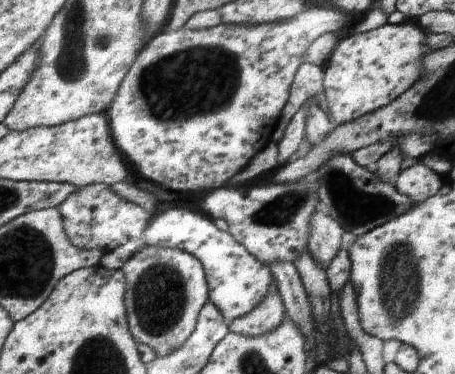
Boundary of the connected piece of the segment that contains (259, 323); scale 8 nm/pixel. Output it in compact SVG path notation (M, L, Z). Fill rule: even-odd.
M277 286L253 310L232 320L228 330L246 337L258 337L271 332L285 321L285 307Z

